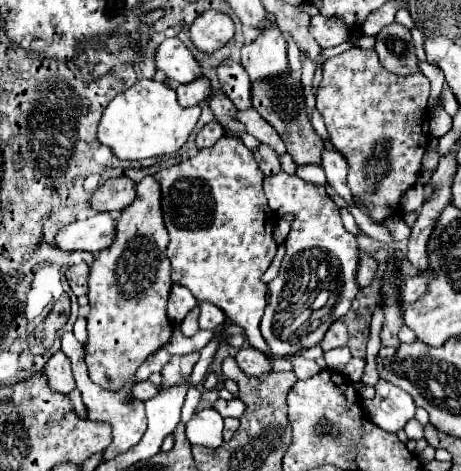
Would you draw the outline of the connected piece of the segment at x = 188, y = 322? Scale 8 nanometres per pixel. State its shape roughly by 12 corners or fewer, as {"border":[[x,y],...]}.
{"border":[[198,306],[182,320],[180,332],[188,338],[198,328]]}

